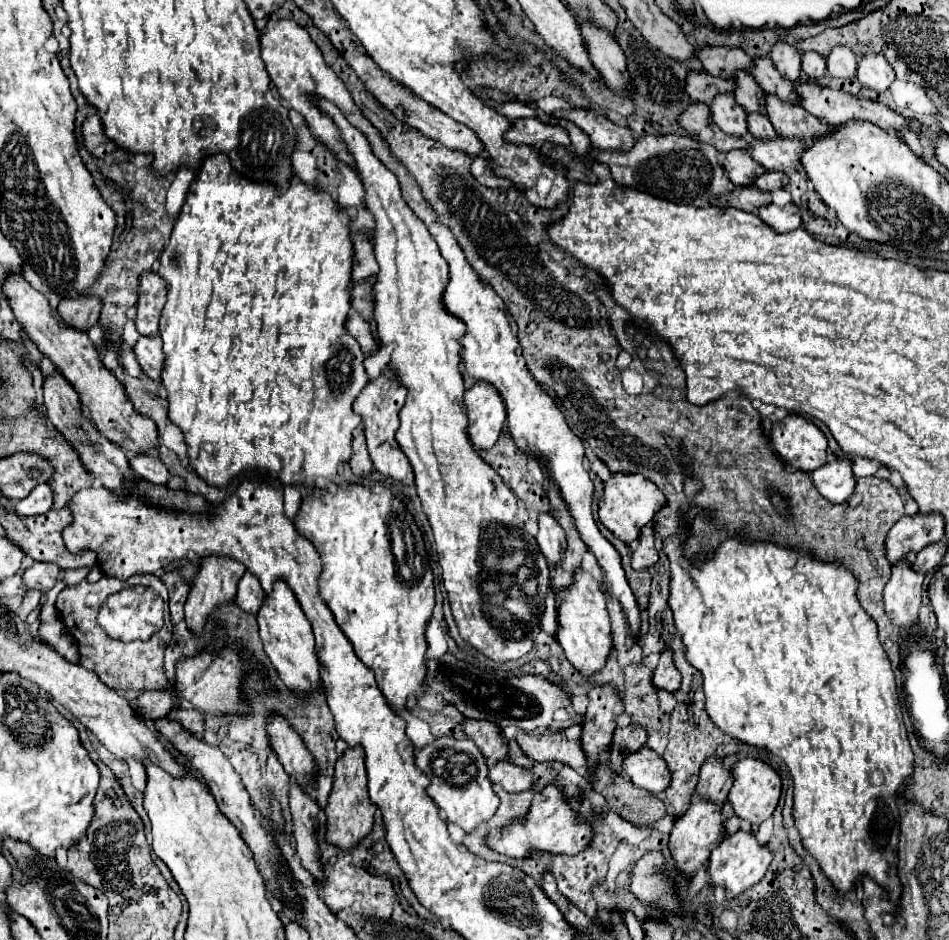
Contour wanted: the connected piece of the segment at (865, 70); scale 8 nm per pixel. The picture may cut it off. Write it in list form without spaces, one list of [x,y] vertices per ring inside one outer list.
[[[868,54],[858,64],[858,80],[862,86],[876,92],[886,92],[894,82],[894,70],[880,54]]]

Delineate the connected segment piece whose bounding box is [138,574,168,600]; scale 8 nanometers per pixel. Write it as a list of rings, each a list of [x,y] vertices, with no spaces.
[[[140,574],[140,576],[138,576],[138,584],[154,588],[164,600],[168,600],[168,590],[166,590],[166,586],[162,584],[162,580],[160,580],[158,576],[154,576],[154,574]]]

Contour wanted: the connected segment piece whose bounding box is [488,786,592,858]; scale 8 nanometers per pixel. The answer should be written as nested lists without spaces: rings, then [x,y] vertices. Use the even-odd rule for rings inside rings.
[[[548,786],[540,796],[534,798],[524,824],[512,822],[504,832],[492,832],[488,844],[490,848],[506,856],[526,858],[532,850],[546,850],[552,854],[578,854],[582,848],[586,848],[590,838],[592,838],[590,826],[576,820],[576,814],[570,810],[568,802],[564,800],[562,792],[556,786]]]

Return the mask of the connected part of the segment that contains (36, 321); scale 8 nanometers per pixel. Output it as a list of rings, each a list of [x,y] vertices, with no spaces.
[[[18,272],[10,274],[4,280],[2,290],[14,310],[16,320],[26,330],[28,338],[40,348],[40,352],[46,358],[50,358],[58,366],[58,370],[64,374],[64,378],[74,386],[74,390],[80,396],[80,402],[90,410],[90,418],[92,418],[94,426],[98,428],[98,432],[102,436],[106,436],[110,442],[124,446],[132,454],[148,452],[148,450],[156,448],[158,446],[156,424],[150,418],[138,416],[134,412],[130,400],[124,394],[122,384],[118,382],[118,378],[112,372],[106,370],[106,366],[100,360],[100,354],[96,352],[94,342],[86,336],[86,332],[66,328],[60,320],[60,316],[54,314],[54,310],[50,308],[46,296],[40,294],[38,290],[34,290],[22,274],[18,274]]]

